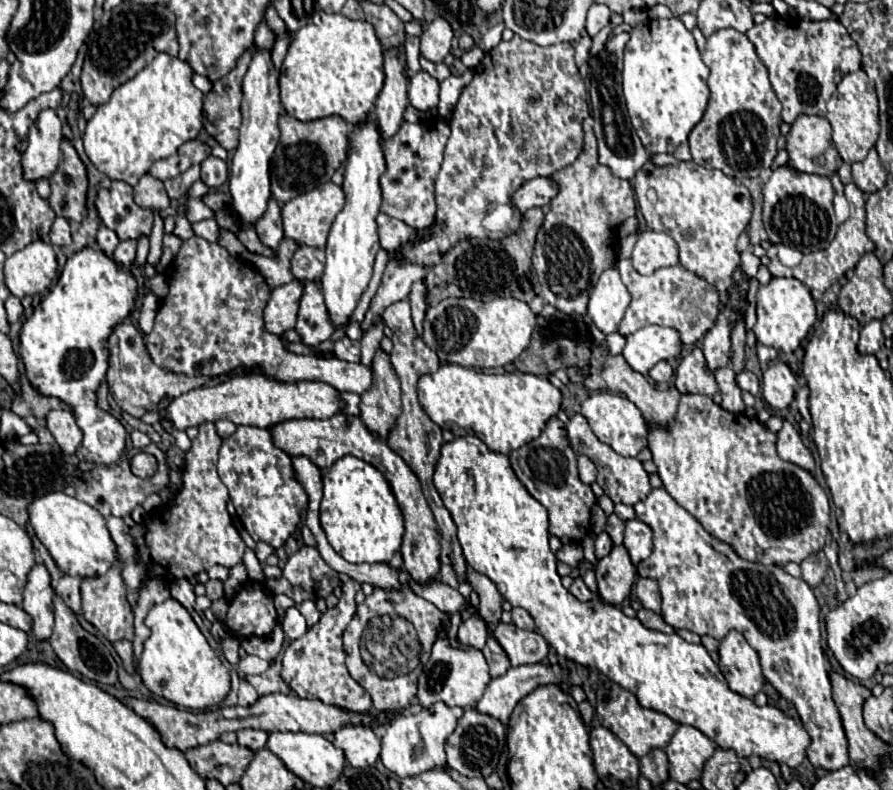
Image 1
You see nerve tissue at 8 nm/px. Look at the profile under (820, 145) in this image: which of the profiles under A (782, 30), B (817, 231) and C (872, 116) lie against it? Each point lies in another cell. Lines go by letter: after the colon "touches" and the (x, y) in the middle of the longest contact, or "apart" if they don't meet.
A: touches (809, 114)
B: touches (806, 172)
C: touches (832, 138)

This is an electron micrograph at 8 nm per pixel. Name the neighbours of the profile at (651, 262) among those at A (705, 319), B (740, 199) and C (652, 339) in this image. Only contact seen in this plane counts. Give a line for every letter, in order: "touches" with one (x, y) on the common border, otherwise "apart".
A: touches (653, 271)
B: touches (670, 237)
C: apart

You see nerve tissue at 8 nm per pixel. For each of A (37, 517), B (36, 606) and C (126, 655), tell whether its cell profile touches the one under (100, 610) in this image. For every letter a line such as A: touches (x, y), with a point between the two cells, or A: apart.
A: touches (104, 574)
B: apart
C: touches (123, 638)

